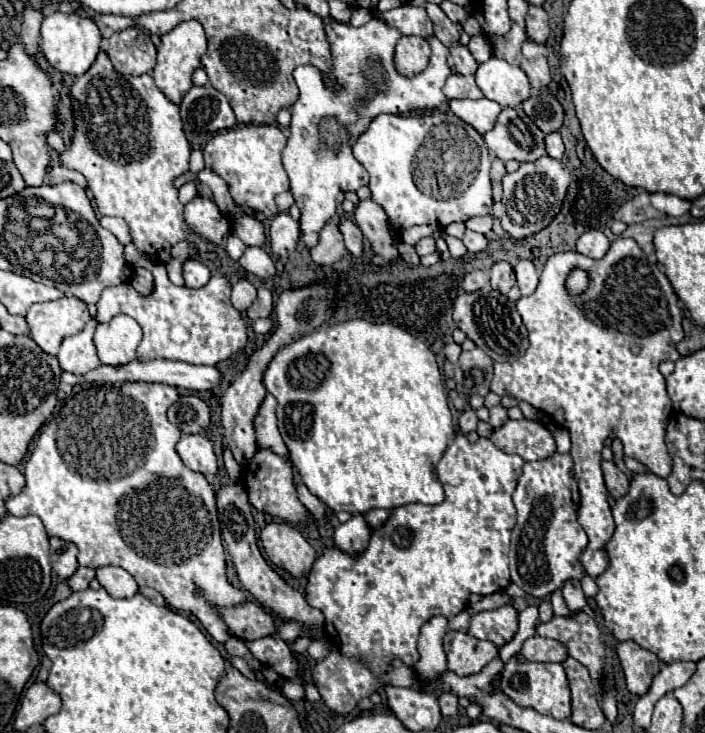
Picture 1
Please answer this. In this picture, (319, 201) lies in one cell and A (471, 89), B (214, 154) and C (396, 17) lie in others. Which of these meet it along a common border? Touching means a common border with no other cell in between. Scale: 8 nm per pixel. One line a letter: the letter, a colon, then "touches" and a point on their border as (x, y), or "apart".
A: touches (444, 85)
B: touches (282, 163)
C: touches (388, 25)

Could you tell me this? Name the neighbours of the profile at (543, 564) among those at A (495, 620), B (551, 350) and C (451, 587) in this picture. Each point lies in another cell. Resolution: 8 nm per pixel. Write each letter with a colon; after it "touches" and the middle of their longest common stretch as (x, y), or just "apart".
A: apart
B: touches (577, 512)
C: touches (515, 522)

